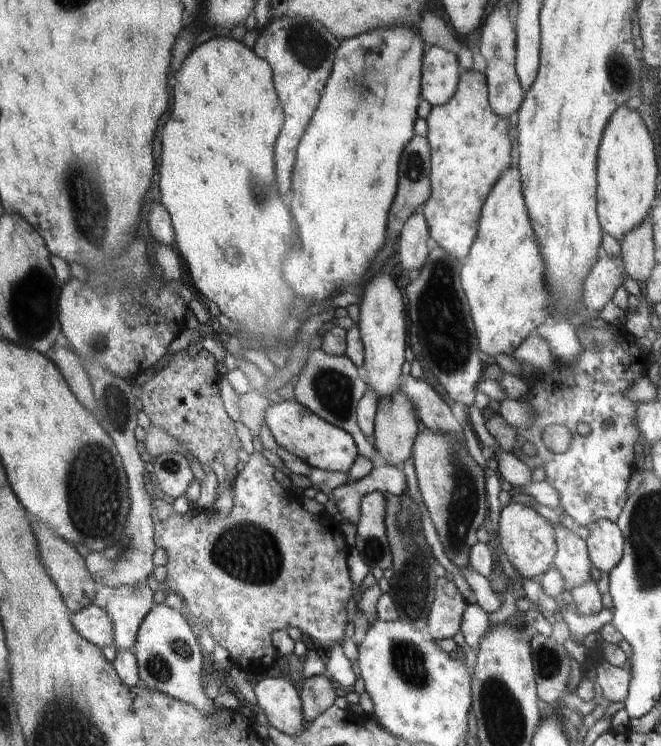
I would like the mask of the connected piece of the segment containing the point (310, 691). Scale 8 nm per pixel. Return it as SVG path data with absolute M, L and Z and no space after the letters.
M325 674L313 675L302 681L300 700L304 704L304 722L313 722L334 705L336 690Z

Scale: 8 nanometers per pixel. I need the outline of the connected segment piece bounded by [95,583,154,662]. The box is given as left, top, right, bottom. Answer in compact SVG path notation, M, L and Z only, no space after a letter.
M147 584L121 588L101 587L96 594L96 606L104 608L112 620L115 642L104 646L108 660L114 662L117 650L131 650L138 639L140 624L151 612L152 590Z

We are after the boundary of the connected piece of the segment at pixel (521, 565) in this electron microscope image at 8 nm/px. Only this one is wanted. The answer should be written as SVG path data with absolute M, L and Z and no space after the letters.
M510 503L501 509L499 518L500 548L514 570L526 579L537 579L552 566L557 546L554 528L530 505Z

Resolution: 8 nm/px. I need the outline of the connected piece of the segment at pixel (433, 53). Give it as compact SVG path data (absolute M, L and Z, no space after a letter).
M439 46L430 48L424 56L424 100L433 107L454 98L461 70L456 53Z

